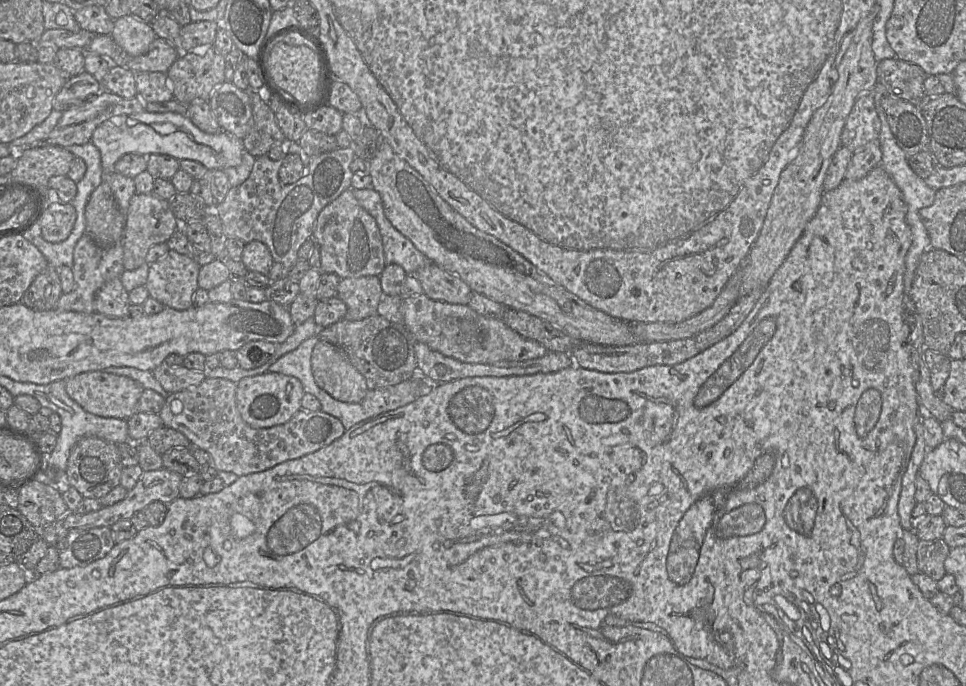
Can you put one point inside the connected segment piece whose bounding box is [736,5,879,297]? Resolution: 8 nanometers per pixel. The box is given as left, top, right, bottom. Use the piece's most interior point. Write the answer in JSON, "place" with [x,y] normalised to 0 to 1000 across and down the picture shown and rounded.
{"place":[824,289]}

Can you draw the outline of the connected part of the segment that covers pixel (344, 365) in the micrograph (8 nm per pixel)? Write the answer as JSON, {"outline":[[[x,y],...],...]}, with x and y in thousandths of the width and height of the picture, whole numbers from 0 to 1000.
{"outline":[[[330,496],[323,512],[322,535],[327,560],[346,582],[372,587],[378,580],[377,548],[351,506]]]}

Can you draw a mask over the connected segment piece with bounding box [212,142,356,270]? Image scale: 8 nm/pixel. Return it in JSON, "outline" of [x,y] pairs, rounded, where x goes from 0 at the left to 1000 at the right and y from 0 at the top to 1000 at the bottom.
{"outline":[[[297,207],[295,222],[289,233],[282,233],[277,226],[264,232],[260,252],[255,264],[239,273],[229,296],[219,305],[226,315],[235,347],[247,348],[251,353],[269,351],[274,356],[285,382],[300,394],[308,379],[311,360],[323,348],[328,316],[332,306],[346,293],[355,278],[364,274],[365,251],[363,238],[369,226],[365,214],[352,216],[330,226],[319,226],[308,207]]]}

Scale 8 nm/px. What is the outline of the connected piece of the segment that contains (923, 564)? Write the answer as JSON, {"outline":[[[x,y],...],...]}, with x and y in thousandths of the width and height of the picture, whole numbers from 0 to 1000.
{"outline":[[[975,784],[951,787],[948,805],[950,835],[955,835],[971,848],[979,837],[977,819],[983,800]]]}

